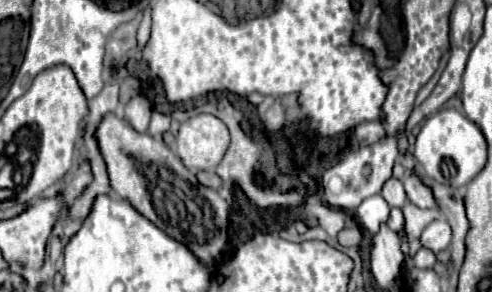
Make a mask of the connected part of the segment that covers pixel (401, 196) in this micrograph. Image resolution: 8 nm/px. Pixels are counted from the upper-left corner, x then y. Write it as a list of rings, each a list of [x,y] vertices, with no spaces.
[[[391,178],[387,180],[387,184],[383,184],[381,188],[381,196],[385,198],[385,202],[393,208],[393,206],[403,206],[407,202],[407,196],[405,196],[405,190],[403,190],[403,182],[397,180],[397,178]]]

